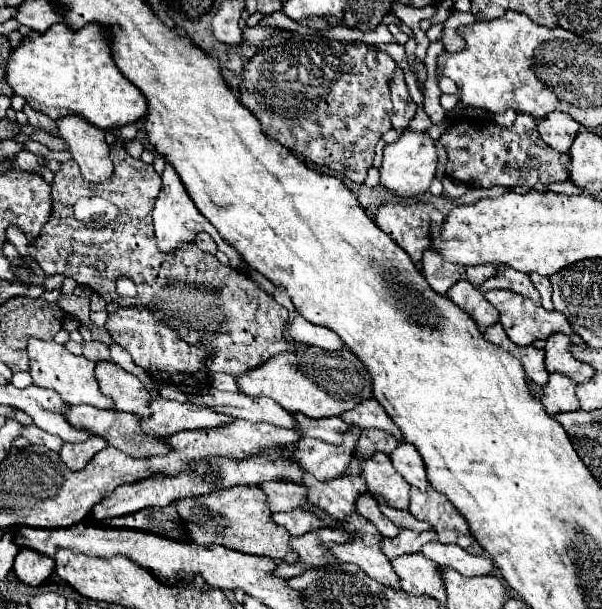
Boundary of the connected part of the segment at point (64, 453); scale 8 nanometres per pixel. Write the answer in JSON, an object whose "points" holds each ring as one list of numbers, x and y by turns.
{"points":[[88,436,88,440,84,440,84,442,64,444,60,450,60,456,70,470,82,470,86,466,86,462,106,446,108,446,108,442,102,436]]}

